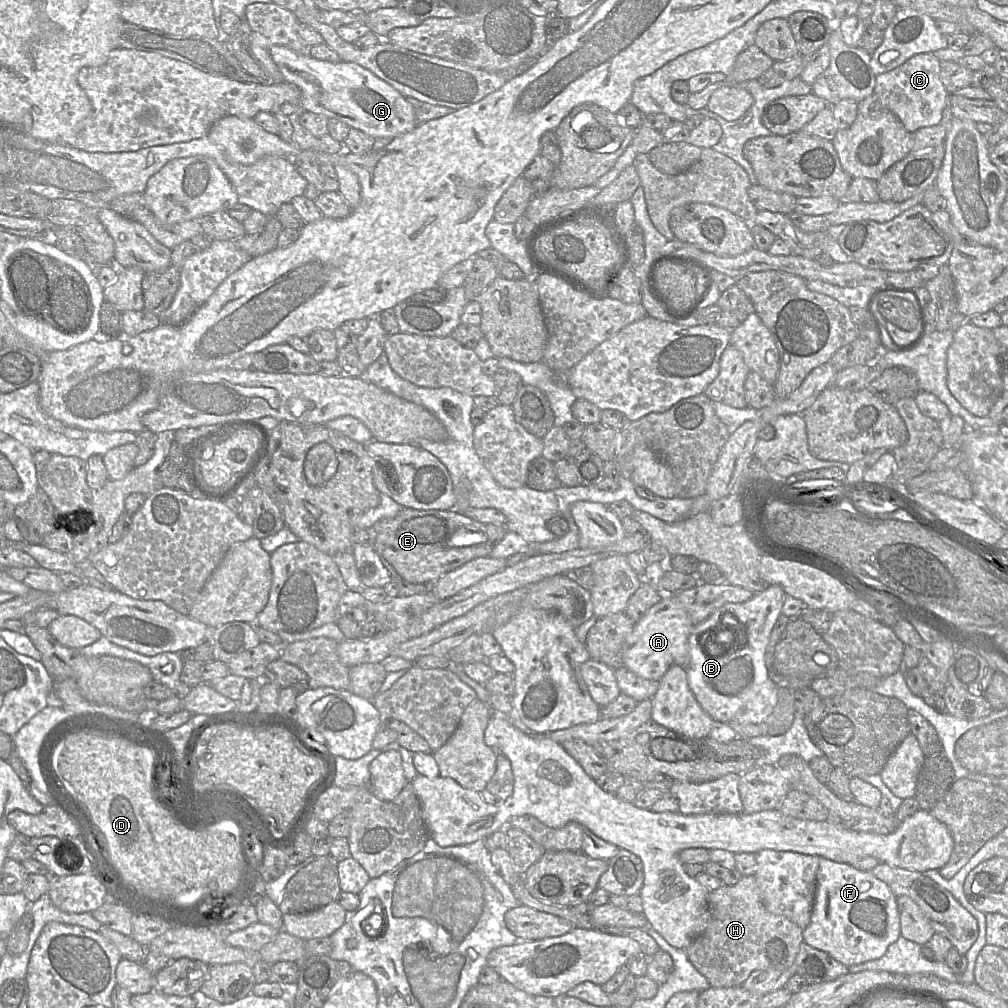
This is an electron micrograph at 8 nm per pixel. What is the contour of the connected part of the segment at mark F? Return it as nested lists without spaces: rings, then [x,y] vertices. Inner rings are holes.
[[[819,857],[810,922],[802,936],[804,943],[826,952],[846,967],[879,959],[900,937],[897,897],[871,872]]]

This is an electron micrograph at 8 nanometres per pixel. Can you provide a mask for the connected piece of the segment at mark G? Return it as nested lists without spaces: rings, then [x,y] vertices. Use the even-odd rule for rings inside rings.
[[[272,46],[269,53],[279,68],[284,82],[296,85],[305,112],[322,114],[346,123],[369,136],[395,138],[416,127],[415,111],[393,86],[367,68],[354,62],[330,62],[301,54],[285,46]]]

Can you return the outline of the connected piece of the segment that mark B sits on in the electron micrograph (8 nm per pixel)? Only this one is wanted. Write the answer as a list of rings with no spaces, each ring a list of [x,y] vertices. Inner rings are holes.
[[[770,585],[766,590],[742,603],[727,603],[715,609],[705,620],[695,624],[688,637],[689,661],[686,666],[689,687],[702,709],[721,723],[740,722],[759,724],[772,713],[776,701],[776,685],[769,677],[765,665],[765,652],[773,626],[782,614],[785,592],[779,585]],[[728,628],[735,639],[730,647],[717,648],[714,643],[718,634]]]

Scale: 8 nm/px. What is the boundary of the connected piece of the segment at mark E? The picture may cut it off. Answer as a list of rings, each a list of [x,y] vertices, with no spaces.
[[[402,507],[395,517],[382,519],[370,527],[369,535],[370,545],[385,558],[402,580],[430,585],[470,560],[488,557],[506,531],[504,525],[481,523],[457,510]]]

